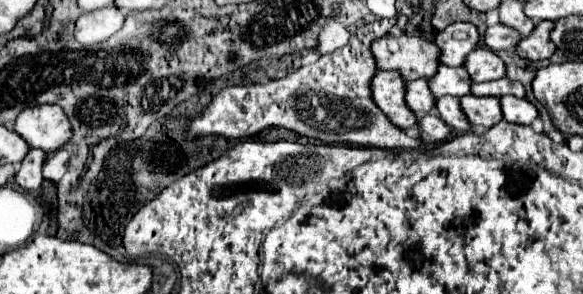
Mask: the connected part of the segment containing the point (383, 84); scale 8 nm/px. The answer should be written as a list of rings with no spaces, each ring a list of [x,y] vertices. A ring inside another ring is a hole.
[[[378,72],[374,74],[374,80],[370,82],[370,92],[374,96],[374,104],[386,112],[386,118],[406,130],[412,126],[418,126],[418,118],[404,102],[404,80],[398,72]]]

